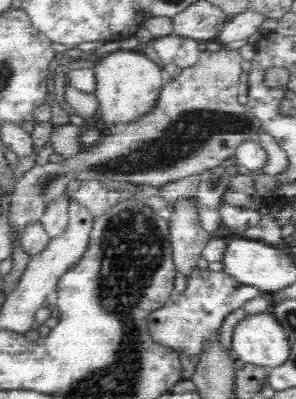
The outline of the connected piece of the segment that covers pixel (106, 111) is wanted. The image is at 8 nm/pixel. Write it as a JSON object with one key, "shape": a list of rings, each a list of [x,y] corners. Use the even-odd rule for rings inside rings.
{"shape":[[[140,49],[117,50],[103,55],[94,69],[96,71],[96,96],[101,122],[111,128],[115,124],[123,126],[149,114],[161,94],[161,88],[167,80],[166,74],[151,61]]]}

